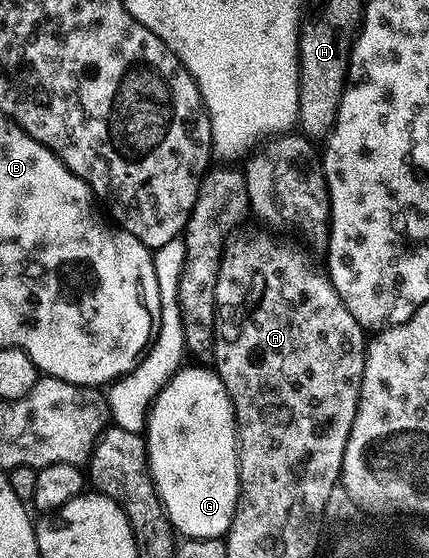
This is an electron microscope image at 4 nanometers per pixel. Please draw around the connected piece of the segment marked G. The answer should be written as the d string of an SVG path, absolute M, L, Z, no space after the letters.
M179 368L150 405L144 427L148 475L154 491L171 529L186 538L225 537L238 508L234 403L217 372L206 368Z

